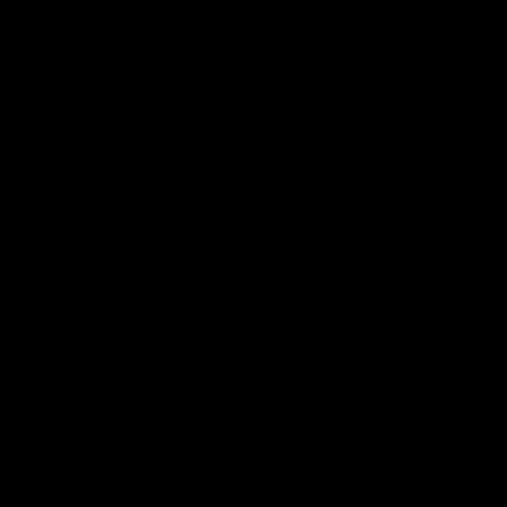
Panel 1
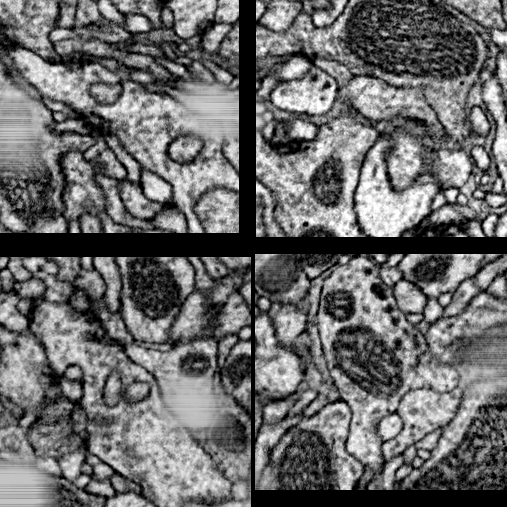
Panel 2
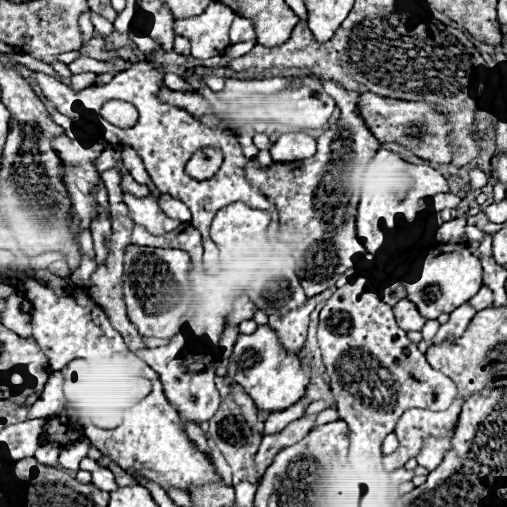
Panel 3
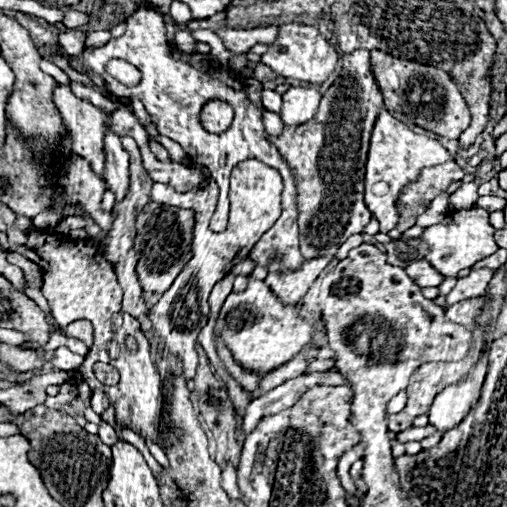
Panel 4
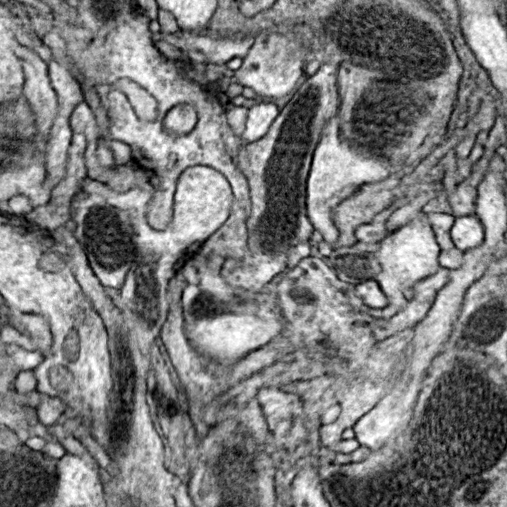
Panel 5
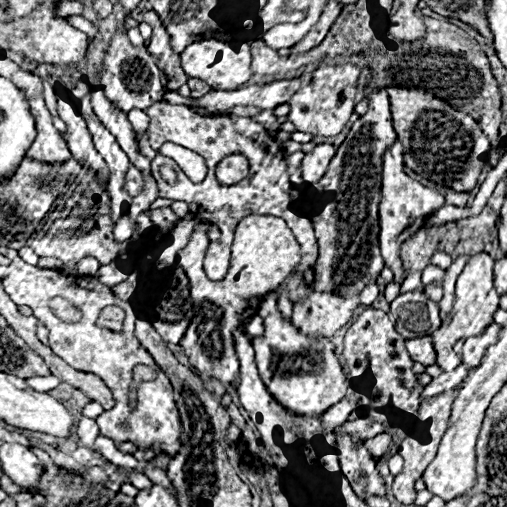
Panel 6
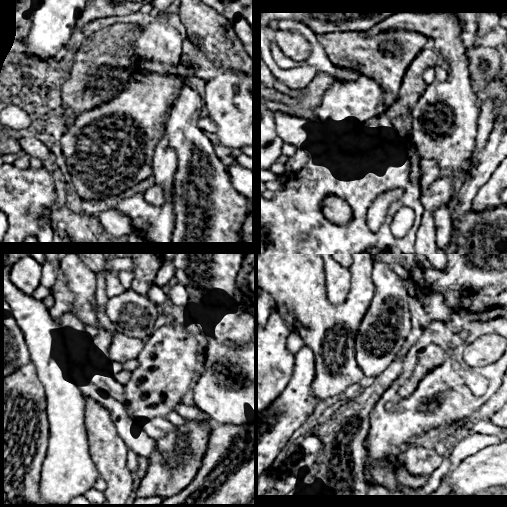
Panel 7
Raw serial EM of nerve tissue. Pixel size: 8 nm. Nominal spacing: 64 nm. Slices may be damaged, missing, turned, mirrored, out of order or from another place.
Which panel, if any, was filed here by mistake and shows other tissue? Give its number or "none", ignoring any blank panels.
none

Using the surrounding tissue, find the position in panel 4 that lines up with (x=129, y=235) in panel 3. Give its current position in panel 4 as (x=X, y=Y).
(x=152, y=195)

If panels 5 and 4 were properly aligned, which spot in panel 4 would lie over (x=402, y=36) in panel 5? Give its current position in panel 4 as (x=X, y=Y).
(x=431, y=16)

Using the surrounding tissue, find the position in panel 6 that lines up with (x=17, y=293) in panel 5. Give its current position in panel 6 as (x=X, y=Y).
(x=74, y=353)

